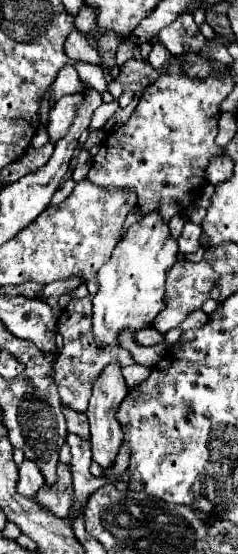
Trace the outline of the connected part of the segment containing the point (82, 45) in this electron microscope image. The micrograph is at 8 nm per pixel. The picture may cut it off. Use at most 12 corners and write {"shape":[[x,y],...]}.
{"shape":[[74,30],[64,42],[64,52],[72,60],[86,58],[96,66],[100,54],[90,48],[84,34]]}

